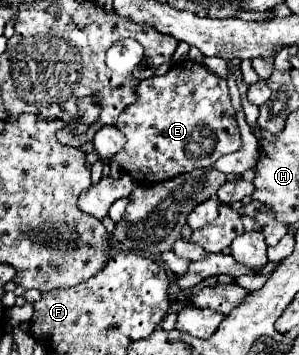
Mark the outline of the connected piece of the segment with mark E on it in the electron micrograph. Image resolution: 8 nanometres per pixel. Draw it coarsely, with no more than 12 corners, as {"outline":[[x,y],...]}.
{"outline":[[192,61],[144,79],[105,160],[138,183],[242,147],[226,79]]}

